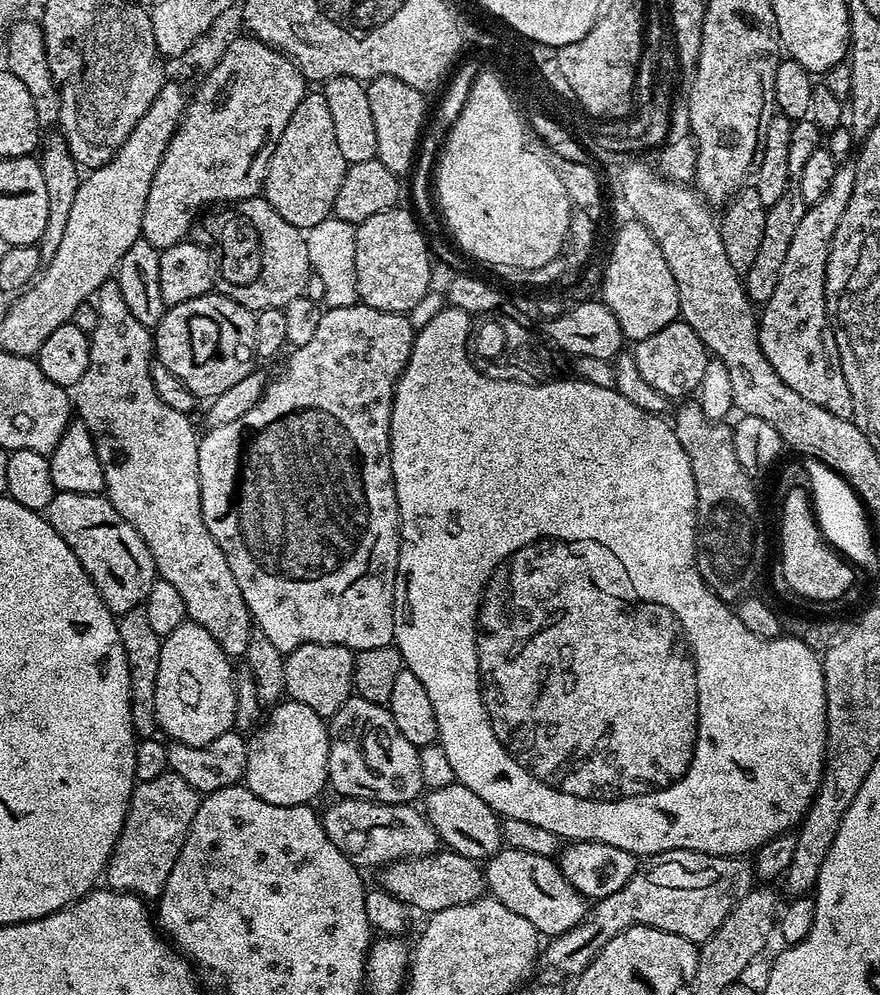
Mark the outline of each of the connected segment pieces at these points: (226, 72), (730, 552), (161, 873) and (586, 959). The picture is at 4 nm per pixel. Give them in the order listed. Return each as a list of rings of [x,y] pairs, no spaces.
[[[247,34],[237,35],[221,60],[201,80],[204,81],[196,97],[193,95],[189,99],[180,119],[180,128],[174,138],[170,138],[170,146],[166,146],[166,154],[150,182],[150,194],[146,198],[140,235],[161,250],[181,243],[187,237],[184,235],[191,230],[196,215],[207,204],[224,206],[263,193],[274,146],[278,146],[278,138],[282,138],[282,130],[286,130],[290,114],[298,110],[298,102],[302,102],[306,95],[306,81],[300,67],[278,49]]]
[[[684,402],[676,412],[674,427],[686,458],[690,458],[690,470],[694,470],[696,487],[696,565],[708,588],[716,597],[725,602],[736,602],[747,597],[752,583],[760,576],[764,564],[764,524],[760,521],[760,496],[752,485],[753,477],[738,462],[734,454],[732,428],[727,423],[711,420],[702,412],[697,402]]]
[[[170,770],[158,778],[139,781],[132,792],[132,805],[128,808],[122,834],[108,859],[107,887],[117,892],[132,892],[148,902],[159,901],[201,799],[201,793],[194,791],[190,782]]]
[[[660,852],[649,856],[622,886],[587,909],[582,923],[543,945],[542,960],[552,972],[575,978],[622,930],[636,924],[678,934],[700,946],[725,922],[738,901],[754,888],[753,865],[744,856],[711,856],[705,852]]]

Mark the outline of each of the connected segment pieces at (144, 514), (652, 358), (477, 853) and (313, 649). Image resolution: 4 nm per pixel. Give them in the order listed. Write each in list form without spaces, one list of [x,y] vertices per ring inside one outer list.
[[[115,279],[102,285],[94,297],[96,304],[96,325],[90,328],[90,366],[86,366],[86,374],[77,382],[70,399],[74,405],[75,415],[79,423],[90,430],[94,438],[94,446],[104,471],[104,492],[108,501],[138,530],[142,542],[150,550],[154,558],[157,577],[170,582],[182,594],[182,602],[186,602],[188,619],[198,626],[210,630],[222,646],[229,658],[243,658],[246,646],[250,646],[250,634],[254,627],[252,615],[248,613],[246,598],[242,598],[242,590],[238,590],[238,582],[234,582],[234,574],[230,571],[230,562],[226,562],[226,554],[222,554],[222,546],[214,542],[210,530],[206,530],[206,522],[202,518],[202,498],[198,482],[198,431],[192,425],[193,417],[187,412],[173,410],[158,398],[158,390],[154,390],[152,366],[154,363],[154,336],[150,329],[126,306],[122,298],[122,290]]]
[[[680,318],[673,324],[662,326],[658,334],[650,334],[650,338],[635,341],[634,355],[638,374],[642,374],[643,381],[670,398],[691,397],[699,389],[706,364],[710,359],[710,353],[704,347],[702,339]]]
[[[459,782],[445,788],[433,788],[427,793],[428,821],[440,835],[440,843],[449,852],[457,852],[477,862],[487,861],[502,847],[502,820],[495,810],[474,790]]]
[[[303,644],[284,658],[288,700],[296,700],[316,711],[323,718],[331,718],[353,695],[352,661],[354,653],[350,648],[337,644]]]

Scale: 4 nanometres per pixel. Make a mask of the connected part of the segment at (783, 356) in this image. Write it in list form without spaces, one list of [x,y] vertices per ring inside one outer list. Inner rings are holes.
[[[848,162],[841,163],[834,178],[830,178],[830,186],[826,186],[826,194],[822,194],[818,202],[808,205],[806,214],[802,214],[802,223],[794,233],[794,242],[790,242],[786,262],[782,262],[774,295],[770,302],[762,305],[758,316],[762,353],[782,382],[790,386],[790,390],[802,394],[806,402],[814,402],[814,406],[822,406],[822,410],[830,410],[830,414],[838,414],[838,418],[847,420],[853,419],[854,402],[850,398],[850,386],[846,386],[846,374],[842,374],[832,324],[828,321],[824,279],[834,230],[838,230],[850,194],[854,194],[855,177],[855,167]]]

